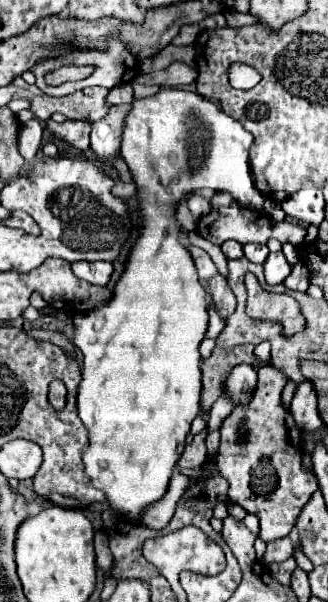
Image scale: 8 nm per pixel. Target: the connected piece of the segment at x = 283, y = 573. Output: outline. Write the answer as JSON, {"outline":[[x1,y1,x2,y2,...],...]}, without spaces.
{"outline":[[289,558,289,560,285,560,283,564,279,564,277,568,273,568,273,564,271,564,271,576,279,582,279,584,283,584,283,586,289,586,289,578,291,578,291,572,295,570,295,560,293,558]]}

